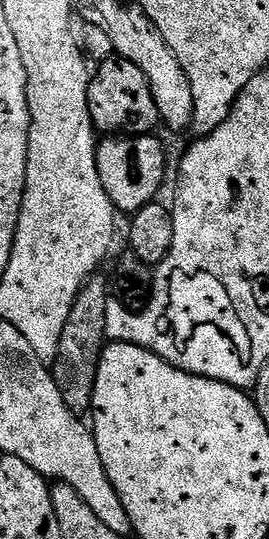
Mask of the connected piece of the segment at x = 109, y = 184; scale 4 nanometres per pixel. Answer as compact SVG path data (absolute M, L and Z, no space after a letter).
M107 135L96 144L97 175L101 175L101 187L105 187L105 195L115 205L120 214L134 215L141 207L152 204L167 177L167 153L155 135Z

